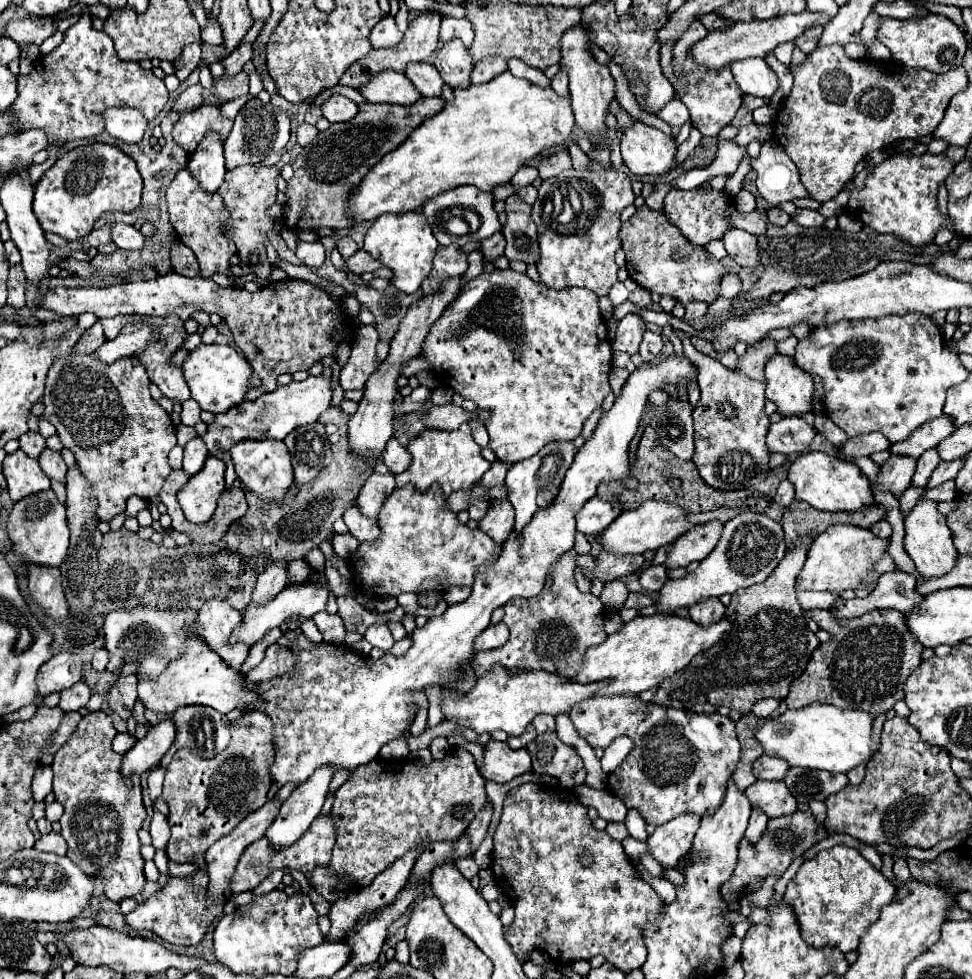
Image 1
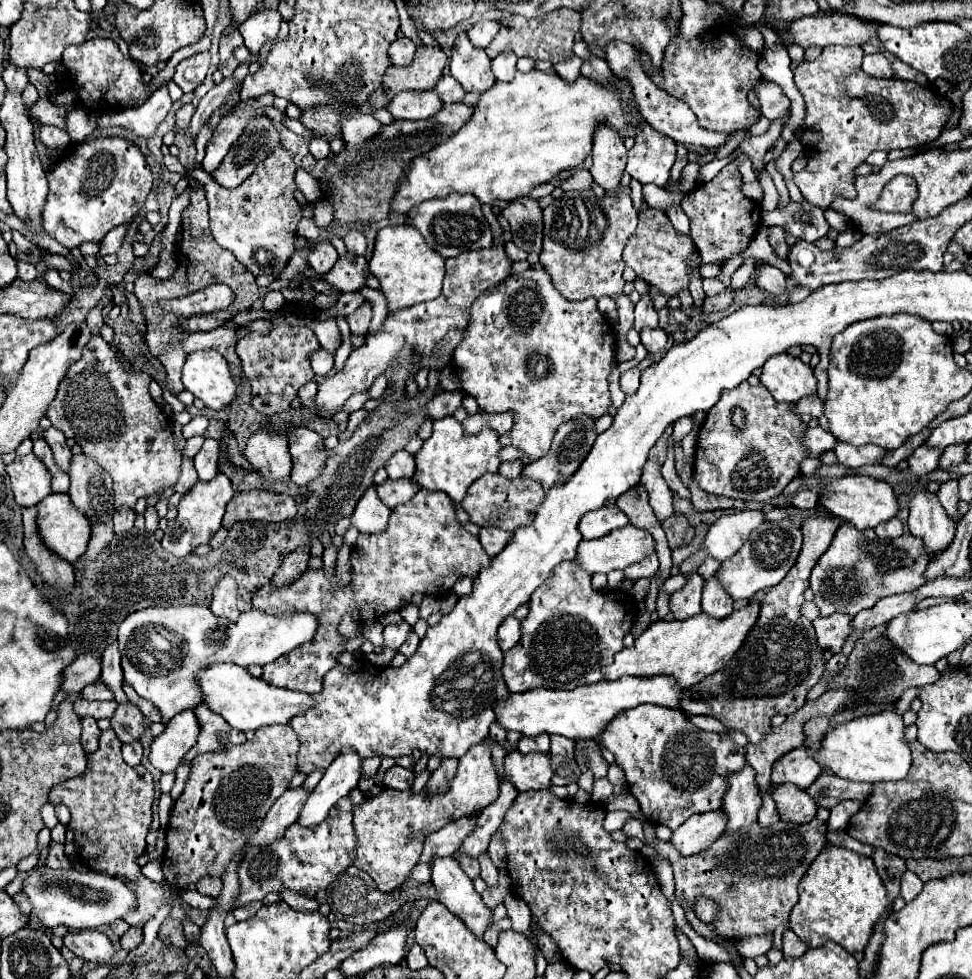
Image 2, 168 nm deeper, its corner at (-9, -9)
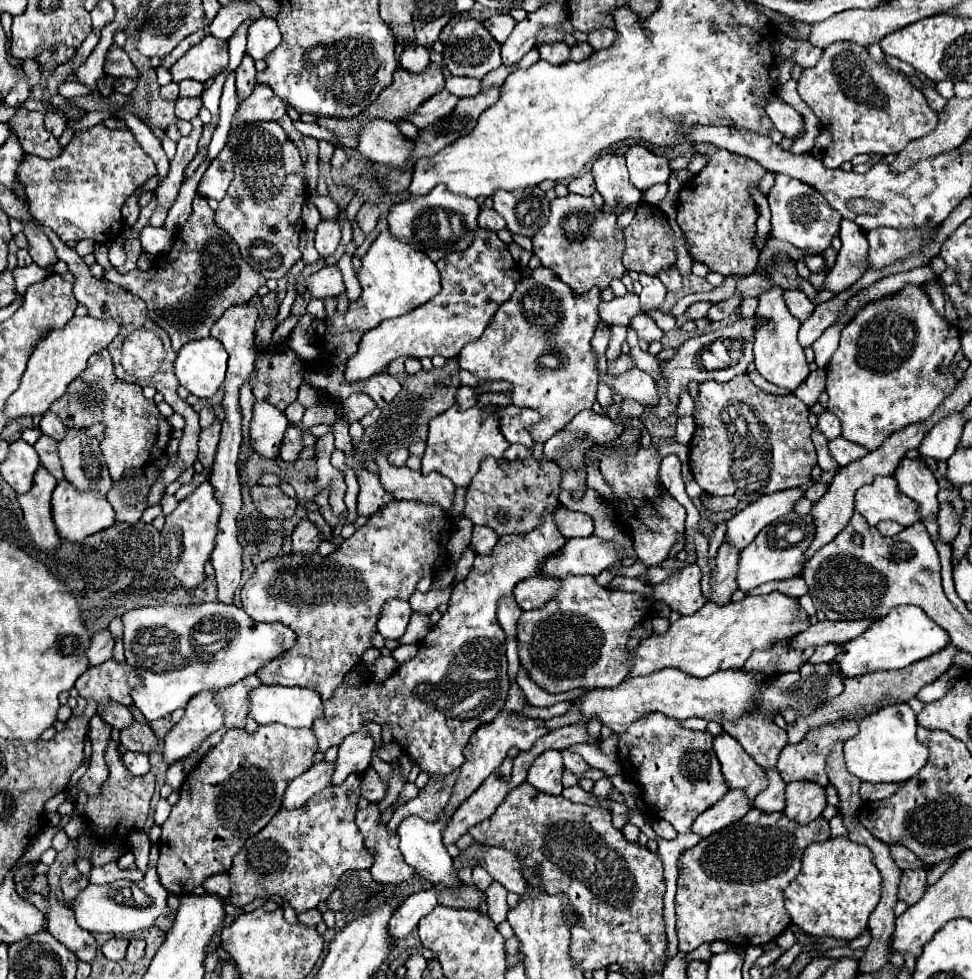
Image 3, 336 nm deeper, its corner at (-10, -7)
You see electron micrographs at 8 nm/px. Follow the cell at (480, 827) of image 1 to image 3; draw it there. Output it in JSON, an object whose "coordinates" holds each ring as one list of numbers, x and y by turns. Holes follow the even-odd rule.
{"coordinates":[[492,883,486,891,486,903,488,903,488,917,498,925,506,919,508,903,506,903,506,889,500,883]]}

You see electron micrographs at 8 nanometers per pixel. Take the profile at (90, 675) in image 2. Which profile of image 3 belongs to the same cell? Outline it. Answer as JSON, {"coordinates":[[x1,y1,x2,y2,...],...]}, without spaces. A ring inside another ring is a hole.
{"coordinates":[[104,629,102,633,96,633,92,637,92,645,90,649,86,651,88,659,90,659,90,665,98,665,102,661,108,661,112,659,112,649,114,649,114,639,112,639,112,633,108,629]]}

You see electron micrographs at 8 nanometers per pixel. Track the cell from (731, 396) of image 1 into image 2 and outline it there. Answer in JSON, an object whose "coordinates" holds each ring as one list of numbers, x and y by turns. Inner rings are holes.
{"coordinates":[[741,383,735,389,723,391,721,399,709,409,707,419,699,429,699,441,695,449,693,477,701,489,713,495,723,495,731,499,743,501,769,501,777,497,793,477,799,473,799,463,807,457,805,447,801,443,801,433,807,429,805,423,799,421,799,415,793,413,793,403,779,403,771,397,767,387]]}

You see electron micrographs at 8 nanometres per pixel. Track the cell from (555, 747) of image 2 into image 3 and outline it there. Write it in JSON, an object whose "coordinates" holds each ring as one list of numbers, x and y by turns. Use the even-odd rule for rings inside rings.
{"coordinates":[[564,751,562,757,564,757,564,767,566,767,570,773,574,773,578,779,584,775,584,771,590,769,590,765,588,765,580,755,576,755,576,753]]}

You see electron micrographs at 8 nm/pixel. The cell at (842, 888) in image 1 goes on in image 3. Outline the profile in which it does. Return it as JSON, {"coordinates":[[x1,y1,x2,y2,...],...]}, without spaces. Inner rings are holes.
{"coordinates":[[836,837,808,845,802,855,798,877,784,889,784,905,800,929,814,937,856,939,868,927,868,917,880,901,880,873,872,863,872,853,864,845]]}

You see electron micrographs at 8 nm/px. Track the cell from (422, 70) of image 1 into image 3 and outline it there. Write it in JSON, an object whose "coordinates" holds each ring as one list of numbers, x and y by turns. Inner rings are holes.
{"coordinates":[[448,77,446,79,446,89,458,97,474,97,480,93,480,79,470,79,470,77]]}

